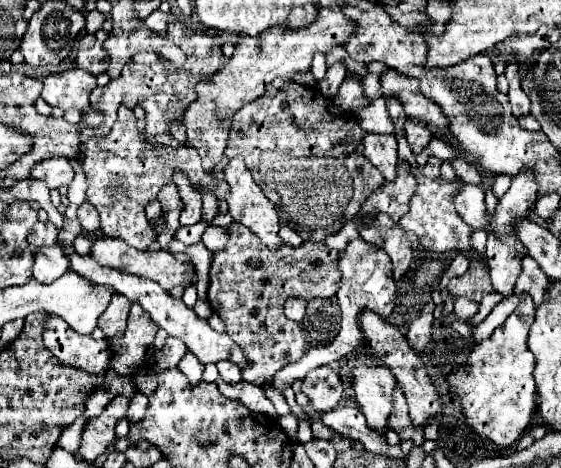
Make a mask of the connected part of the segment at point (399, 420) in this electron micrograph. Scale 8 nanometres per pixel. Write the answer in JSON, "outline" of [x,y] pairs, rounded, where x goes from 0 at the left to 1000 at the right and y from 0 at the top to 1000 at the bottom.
{"outline":[[[713,831],[702,835],[702,878],[692,895],[692,912],[702,917],[713,929],[713,938],[734,938],[738,951],[752,951],[752,942],[756,942],[752,912],[738,912],[731,900],[724,853]]]}

